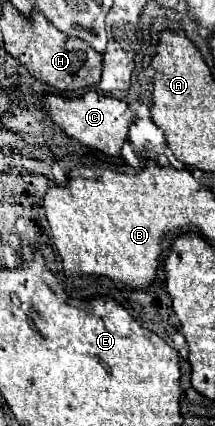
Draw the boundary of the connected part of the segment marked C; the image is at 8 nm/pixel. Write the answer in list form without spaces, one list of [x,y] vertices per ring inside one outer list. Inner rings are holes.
[[[94,90],[86,92],[80,98],[64,98],[60,94],[44,94],[42,96],[42,110],[52,118],[54,124],[58,124],[70,138],[78,140],[80,144],[88,148],[104,150],[108,156],[120,156],[120,148],[124,140],[128,138],[128,128],[134,122],[134,112],[130,106],[118,98],[98,94]]]

